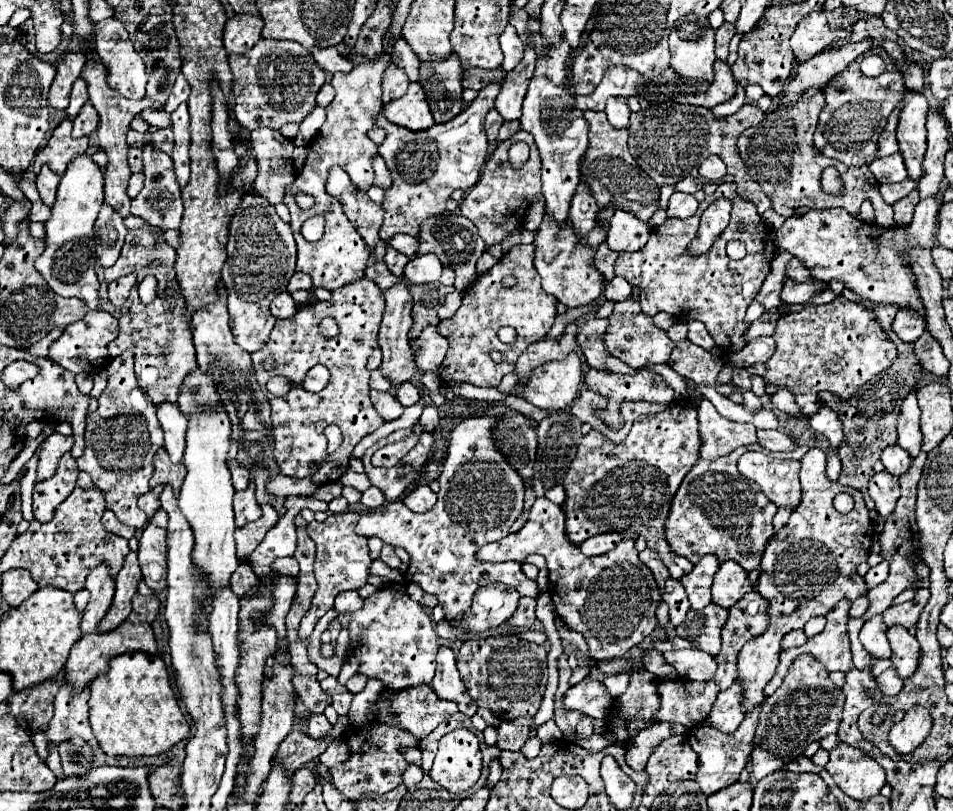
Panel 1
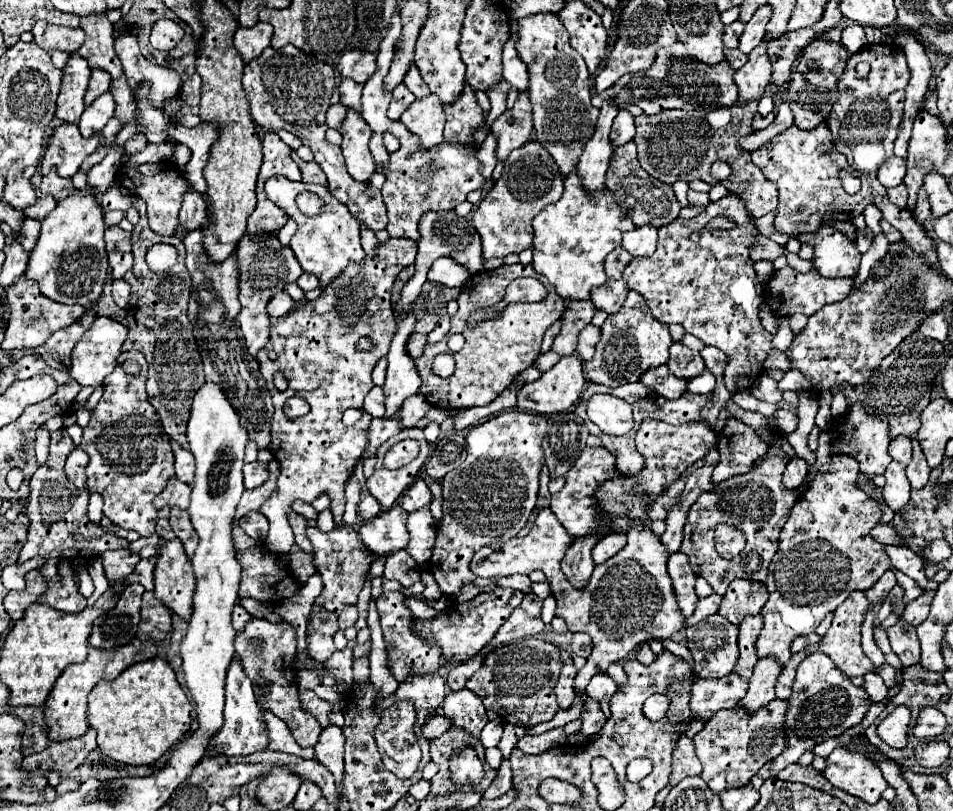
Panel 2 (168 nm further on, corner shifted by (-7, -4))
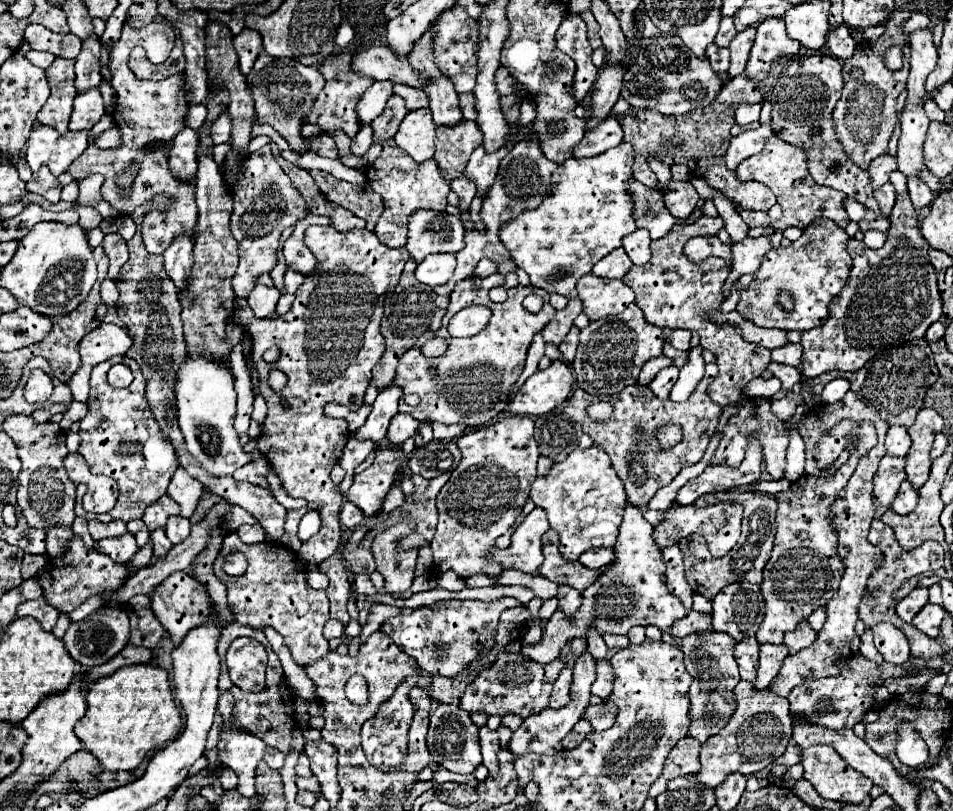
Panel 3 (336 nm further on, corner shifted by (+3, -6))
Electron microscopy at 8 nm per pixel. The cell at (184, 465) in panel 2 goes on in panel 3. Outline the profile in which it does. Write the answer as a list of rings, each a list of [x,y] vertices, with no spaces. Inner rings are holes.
[[[182,468],[176,470],[176,474],[172,476],[170,480],[170,486],[168,486],[168,496],[180,504],[180,516],[182,518],[190,518],[198,506],[198,500],[204,492],[204,486],[194,480],[192,476],[188,476]]]

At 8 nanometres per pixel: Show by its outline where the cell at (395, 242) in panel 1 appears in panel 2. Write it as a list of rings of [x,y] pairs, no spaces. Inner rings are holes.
[[[390,238],[378,246],[374,258],[366,258],[364,264],[352,264],[344,270],[324,294],[314,302],[302,302],[292,314],[272,320],[272,338],[268,350],[276,352],[276,362],[266,356],[266,348],[258,352],[260,372],[268,382],[268,390],[274,402],[272,416],[272,444],[270,452],[280,462],[280,478],[276,494],[260,506],[260,512],[270,522],[268,550],[274,554],[288,554],[294,544],[294,534],[288,524],[288,512],[294,500],[314,502],[320,494],[332,498],[332,514],[336,524],[342,522],[344,514],[344,484],[352,476],[356,462],[368,446],[370,414],[354,426],[342,424],[342,412],[348,408],[362,408],[364,396],[370,392],[372,368],[388,354],[392,334],[396,332],[394,310],[390,302],[390,290],[398,272],[413,264],[416,258],[416,240]],[[360,336],[368,336],[376,342],[376,350],[356,350]],[[282,372],[288,376],[288,390],[278,392],[274,386],[274,374]],[[288,396],[300,396],[310,404],[310,414],[304,418],[288,420],[282,412],[282,404]]]

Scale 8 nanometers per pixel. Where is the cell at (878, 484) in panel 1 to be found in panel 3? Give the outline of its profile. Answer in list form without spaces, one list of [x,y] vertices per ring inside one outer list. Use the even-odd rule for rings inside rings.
[[[886,454],[874,474],[874,496],[882,506],[890,506],[900,484],[906,480],[906,458]]]

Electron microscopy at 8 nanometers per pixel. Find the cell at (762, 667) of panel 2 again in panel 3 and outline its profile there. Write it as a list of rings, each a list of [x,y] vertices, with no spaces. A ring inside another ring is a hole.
[[[762,644],[760,646],[760,668],[754,682],[756,690],[766,690],[774,676],[780,672],[784,658],[788,656],[786,644]]]

